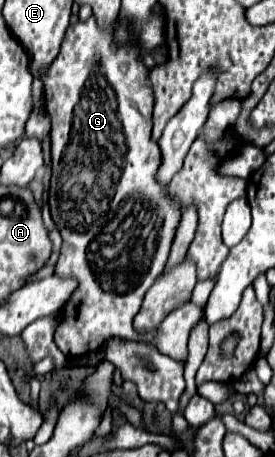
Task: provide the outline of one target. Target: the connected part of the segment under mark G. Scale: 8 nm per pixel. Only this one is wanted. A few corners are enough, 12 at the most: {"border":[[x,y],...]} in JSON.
{"border":[[115,22],[71,24],[45,74],[55,344],[185,364],[190,301],[133,319],[181,210],[157,182],[149,70]]}

